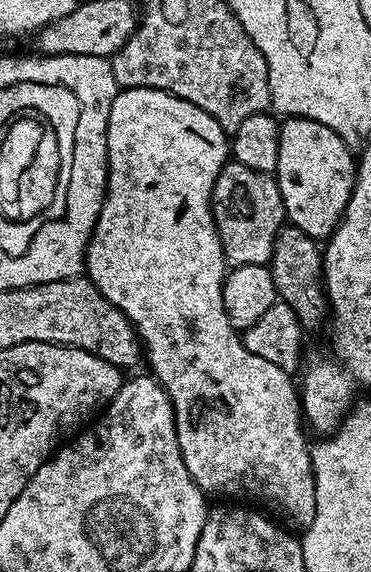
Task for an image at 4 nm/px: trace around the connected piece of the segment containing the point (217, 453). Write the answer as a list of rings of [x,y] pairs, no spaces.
[[[154,88],[120,89],[111,102],[111,114],[107,118],[109,173],[105,183],[105,200],[101,204],[99,218],[95,222],[85,251],[84,271],[89,281],[99,290],[99,294],[103,294],[107,302],[114,304],[132,322],[133,329],[141,337],[144,363],[146,365],[149,363],[148,371],[153,379],[161,383],[169,396],[169,401],[173,403],[175,430],[179,438],[179,450],[187,466],[187,474],[191,474],[191,478],[201,487],[201,491],[210,497],[230,496],[233,499],[230,501],[244,502],[246,505],[264,510],[270,517],[283,522],[286,529],[304,530],[311,526],[315,518],[315,478],[311,444],[310,441],[305,441],[306,429],[303,427],[298,385],[290,373],[279,370],[279,366],[267,362],[267,358],[259,358],[259,354],[251,354],[251,350],[247,350],[242,333],[231,326],[227,310],[223,310],[223,282],[227,265],[217,227],[213,221],[213,187],[215,178],[219,178],[219,170],[223,170],[230,156],[231,140],[225,128],[219,126],[219,122],[215,122],[215,118],[211,118],[207,110],[199,110],[195,102],[187,102],[183,98],[172,96],[170,92]]]

